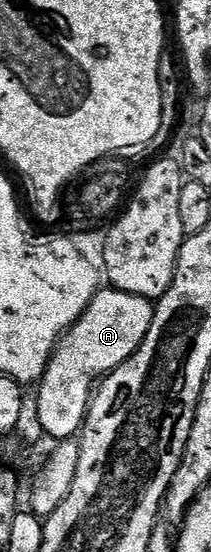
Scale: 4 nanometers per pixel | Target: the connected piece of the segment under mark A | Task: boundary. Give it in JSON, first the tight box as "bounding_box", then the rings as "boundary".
{"bounding_box":[36,286,155,442],"boundary":[[[106,286],[88,302],[78,321],[63,332],[36,388],[40,425],[50,440],[70,442],[81,433],[96,382],[115,372],[144,342],[155,307],[155,301]]]}

